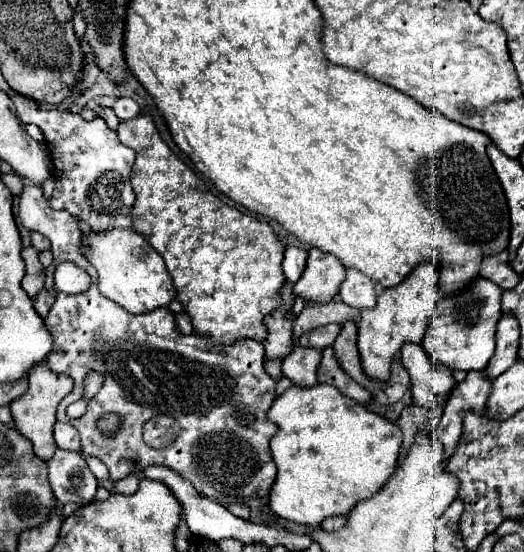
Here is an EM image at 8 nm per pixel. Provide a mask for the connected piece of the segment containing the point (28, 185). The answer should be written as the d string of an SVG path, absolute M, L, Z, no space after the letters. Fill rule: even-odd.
M22 178L22 192L18 196L18 218L24 228L44 234L52 242L54 262L46 268L44 286L54 286L54 270L62 262L72 262L78 268L86 270L92 278L90 288L84 294L56 294L56 302L50 308L50 314L44 318L48 332L52 334L52 350L46 356L46 366L56 374L68 374L74 380L74 390L60 402L56 418L60 422L72 424L82 438L82 454L94 456L108 466L112 482L126 478L128 474L138 474L148 466L168 466L178 472L182 478L192 482L198 494L210 500L232 500L232 498L266 498L272 482L276 478L276 464L270 454L270 438L276 434L276 424L266 418L274 398L276 382L264 372L264 346L256 340L240 340L234 346L216 346L202 336L184 336L176 330L174 314L168 308L158 308L144 314L130 314L120 304L108 300L100 294L96 286L96 270L80 252L82 232L78 228L78 218L72 218L68 212L50 210L48 200L42 194L42 186ZM88 372L98 372L104 376L104 384L94 398L88 400L88 410L82 418L72 420L66 416L66 406L84 396L84 380ZM106 412L116 412L122 418L122 428L114 438L106 438L96 428L96 416ZM154 414L166 414L176 418L180 424L180 434L168 448L150 448L142 440L142 428Z

